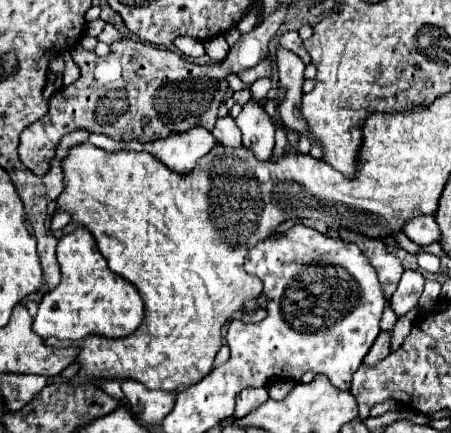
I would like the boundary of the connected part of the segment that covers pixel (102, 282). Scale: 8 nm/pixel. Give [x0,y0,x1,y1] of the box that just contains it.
[33,229,145,341]

